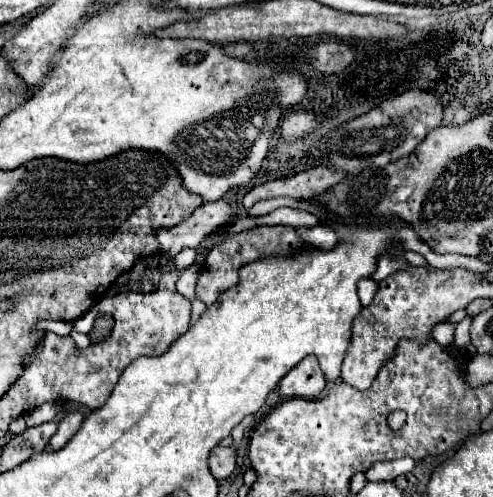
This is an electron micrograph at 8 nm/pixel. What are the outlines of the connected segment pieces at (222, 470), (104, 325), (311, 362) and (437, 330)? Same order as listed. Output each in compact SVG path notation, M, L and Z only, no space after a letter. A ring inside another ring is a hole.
M215 446L209 456L209 466L217 480L229 478L237 466L237 450L231 446Z
M101 314L101 316L97 316L97 320L95 320L95 324L93 324L91 332L89 332L91 342L105 340L105 338L109 336L111 328L113 328L113 318L111 318L111 316L103 316L103 314Z
M307 356L299 366L295 366L281 382L279 394L281 398L319 398L325 388L325 376L319 370L319 362L315 356Z
M441 322L432 330L433 338L442 346L448 347L454 342L456 324Z

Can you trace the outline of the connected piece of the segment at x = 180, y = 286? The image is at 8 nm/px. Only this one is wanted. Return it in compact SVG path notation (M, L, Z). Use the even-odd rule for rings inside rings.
M197 264L189 266L189 268L181 274L181 278L179 278L179 282L177 282L177 292L179 292L183 298L187 298L187 300L195 300L197 276L199 276L199 266L197 266Z

